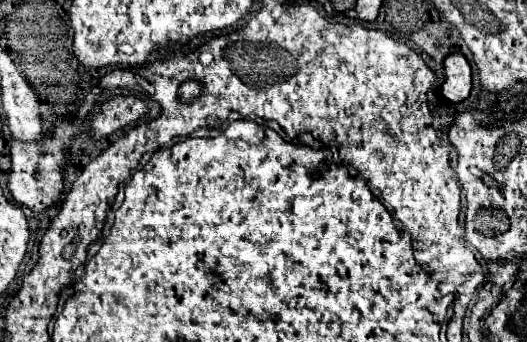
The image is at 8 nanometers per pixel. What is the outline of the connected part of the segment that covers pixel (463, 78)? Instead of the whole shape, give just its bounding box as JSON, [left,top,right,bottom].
[442,52,472,104]

